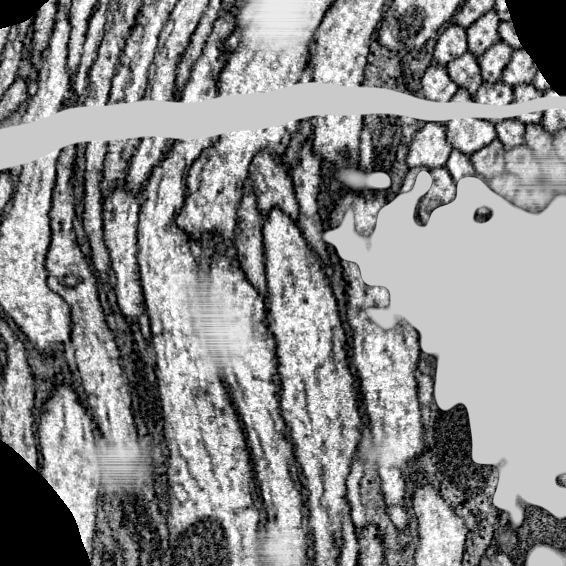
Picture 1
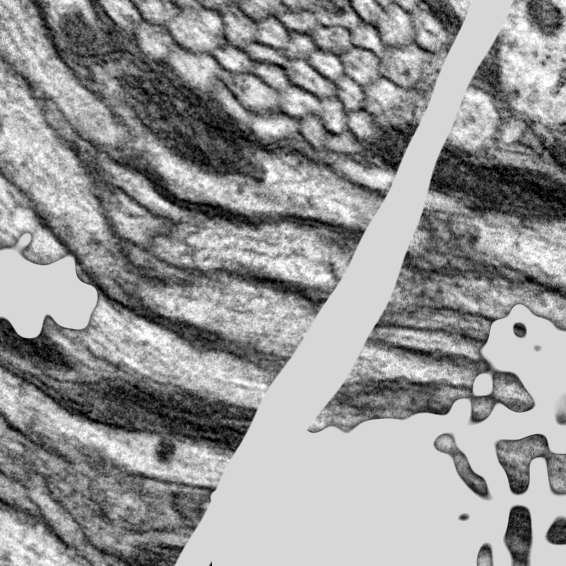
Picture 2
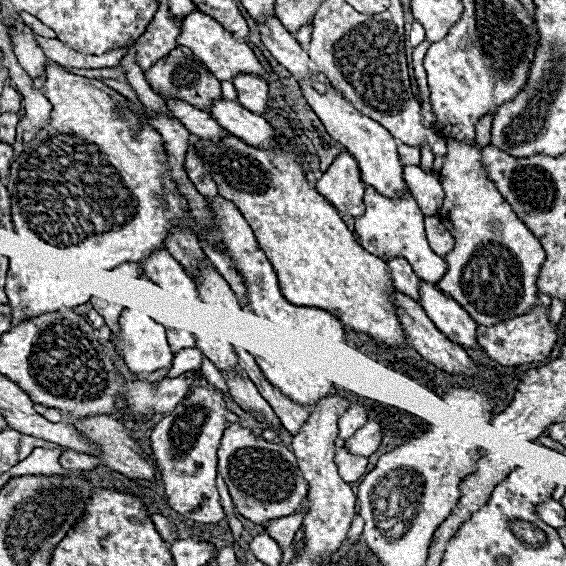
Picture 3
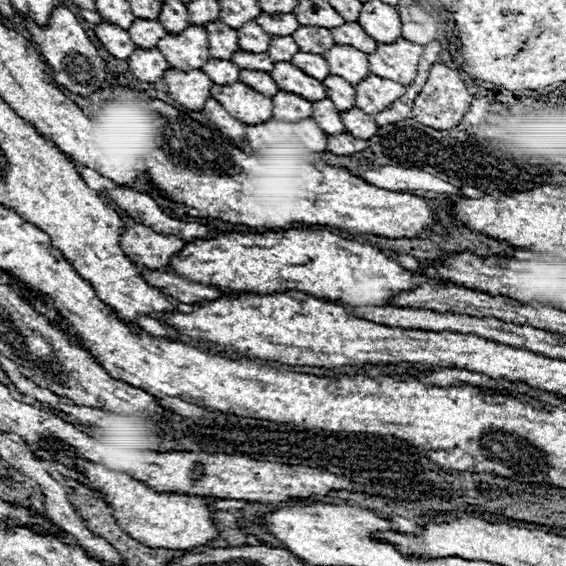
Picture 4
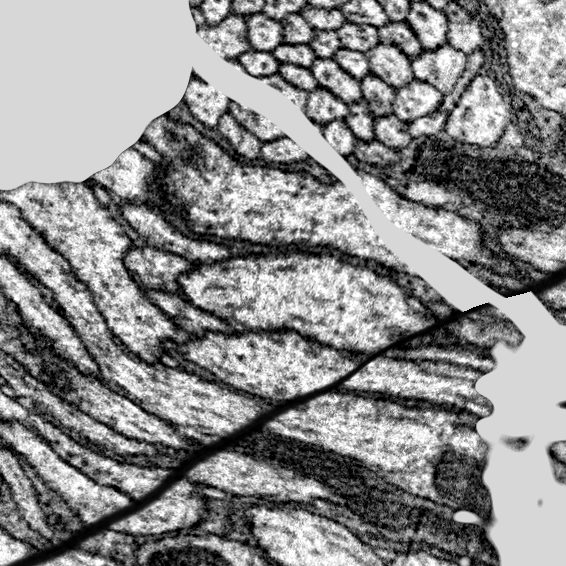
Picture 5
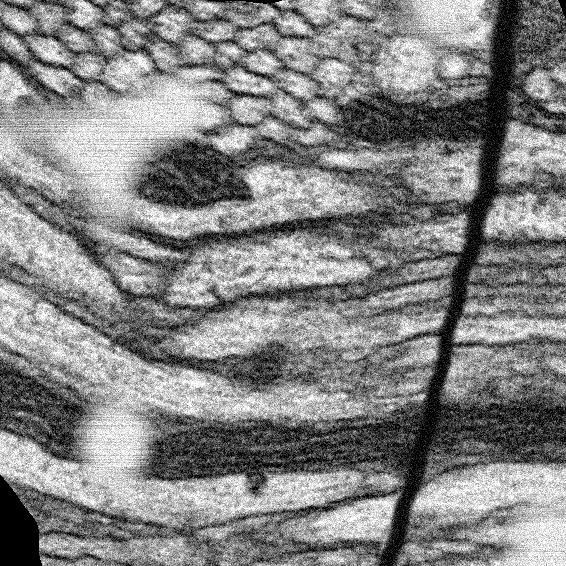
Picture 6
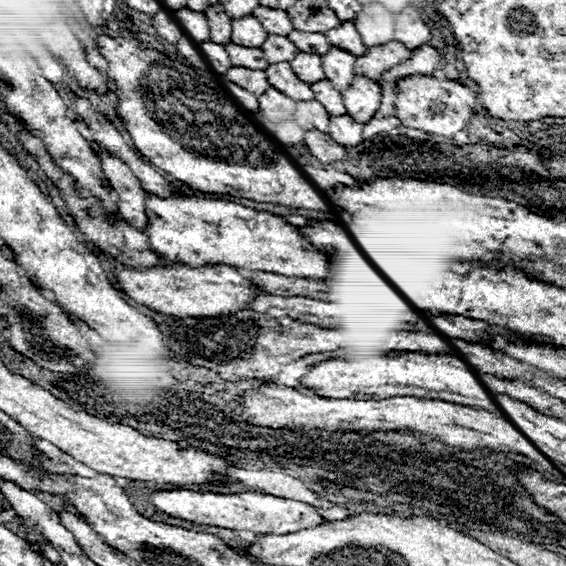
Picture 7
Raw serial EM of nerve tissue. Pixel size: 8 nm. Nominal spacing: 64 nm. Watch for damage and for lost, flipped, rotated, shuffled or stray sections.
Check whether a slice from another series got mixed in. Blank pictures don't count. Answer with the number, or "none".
3

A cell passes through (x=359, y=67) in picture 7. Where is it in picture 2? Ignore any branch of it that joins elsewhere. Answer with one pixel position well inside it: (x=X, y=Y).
(x=404, y=66)

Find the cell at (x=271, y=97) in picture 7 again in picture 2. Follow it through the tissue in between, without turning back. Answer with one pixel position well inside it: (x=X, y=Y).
(x=295, y=102)

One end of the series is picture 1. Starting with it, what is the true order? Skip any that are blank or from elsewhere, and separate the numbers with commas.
1, 5, 4, 2, 6, 7

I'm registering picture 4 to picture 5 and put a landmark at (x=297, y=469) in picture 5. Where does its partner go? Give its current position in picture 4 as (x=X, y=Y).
(x=334, y=464)

